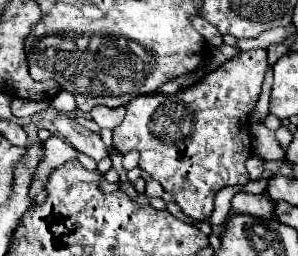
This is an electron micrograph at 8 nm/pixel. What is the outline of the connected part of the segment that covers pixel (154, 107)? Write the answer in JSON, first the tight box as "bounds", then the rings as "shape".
{"bounds":[113,49,267,221],"shape":[[[253,49],[235,55],[225,61],[217,71],[209,73],[199,83],[181,89],[173,95],[143,95],[131,99],[125,109],[127,115],[121,125],[113,129],[113,147],[119,153],[139,151],[139,167],[163,185],[167,193],[175,197],[175,203],[187,213],[203,221],[213,211],[215,193],[227,185],[243,185],[249,181],[245,161],[251,157],[251,135],[249,135],[249,109],[261,93],[263,75],[267,69],[267,51]]]}

